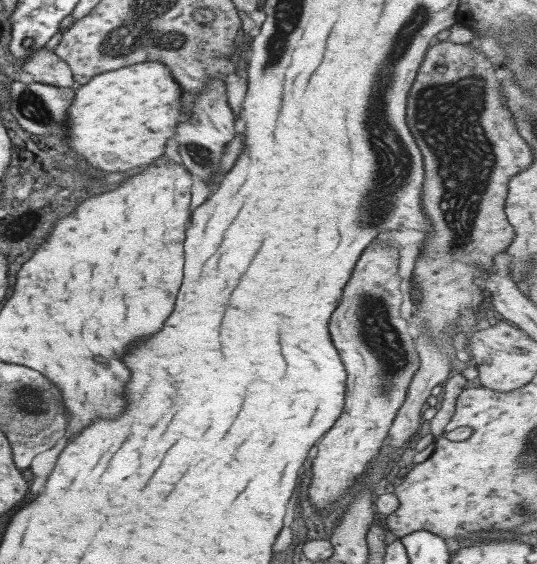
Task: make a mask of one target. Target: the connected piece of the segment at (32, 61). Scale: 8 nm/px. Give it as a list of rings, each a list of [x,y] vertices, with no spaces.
[[[44,47],[32,52],[28,60],[18,66],[32,76],[34,83],[70,87],[74,82],[68,66]]]

